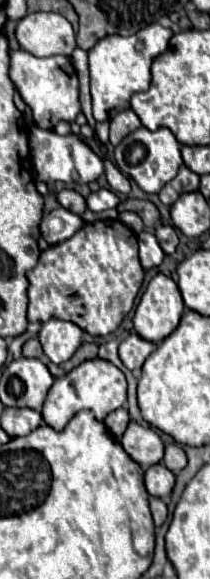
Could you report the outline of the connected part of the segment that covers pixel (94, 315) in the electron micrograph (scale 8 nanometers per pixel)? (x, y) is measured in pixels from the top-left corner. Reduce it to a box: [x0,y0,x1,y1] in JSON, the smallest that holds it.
[29,220,143,336]

